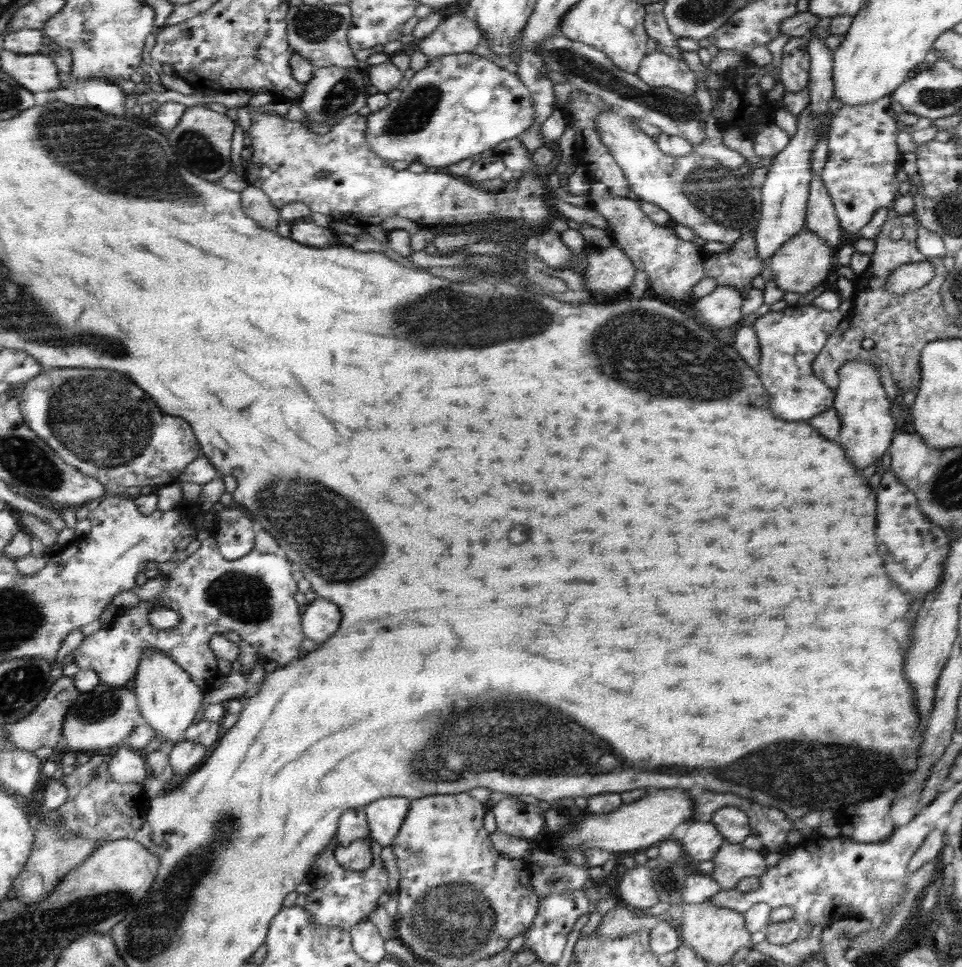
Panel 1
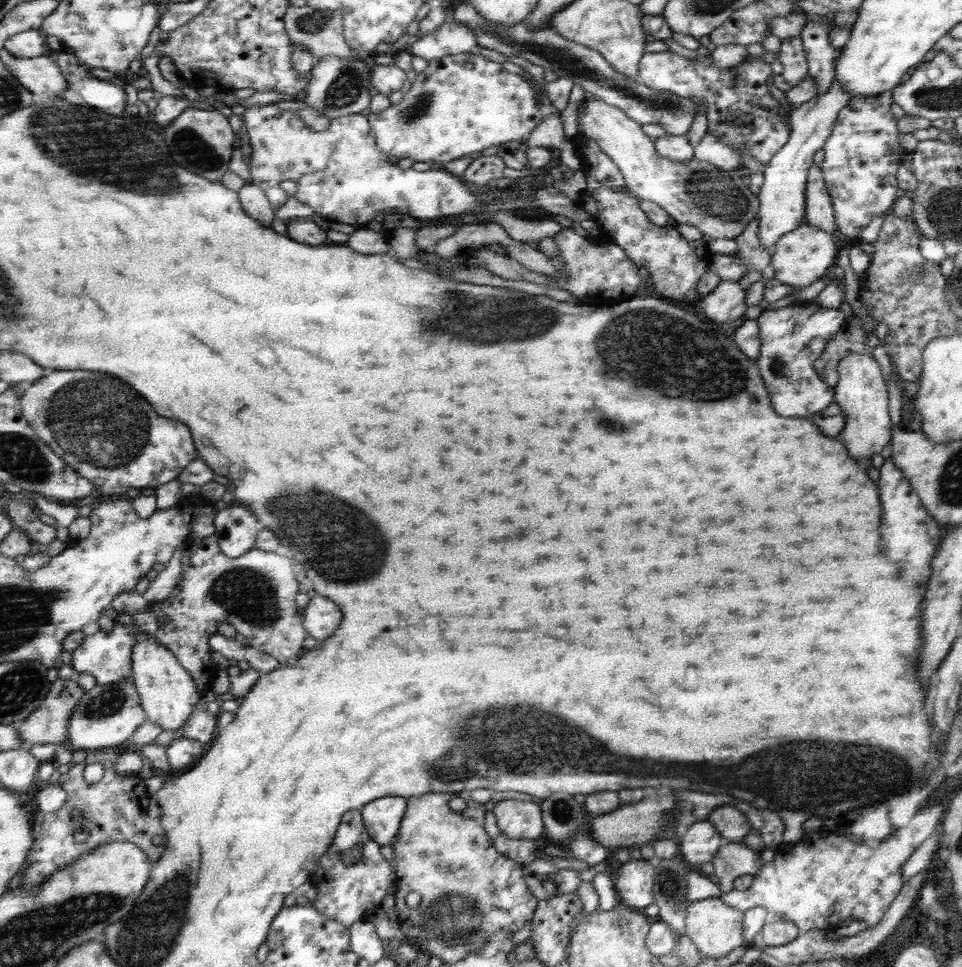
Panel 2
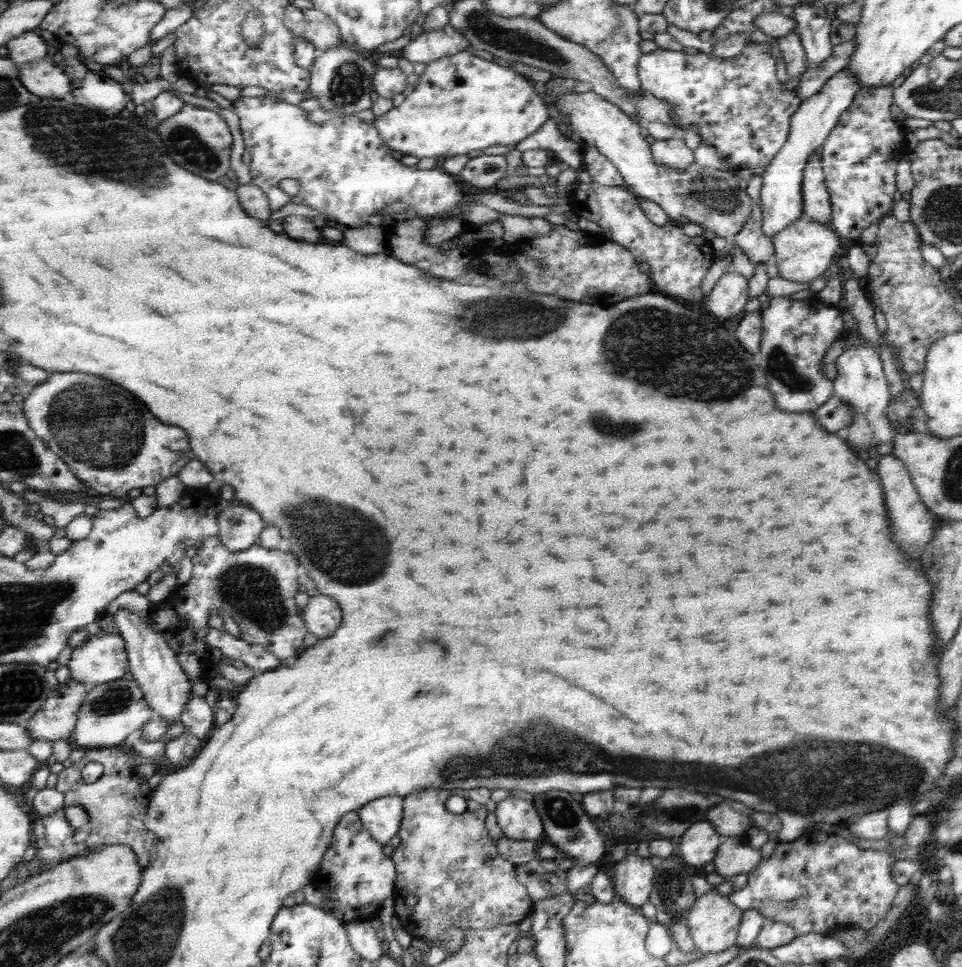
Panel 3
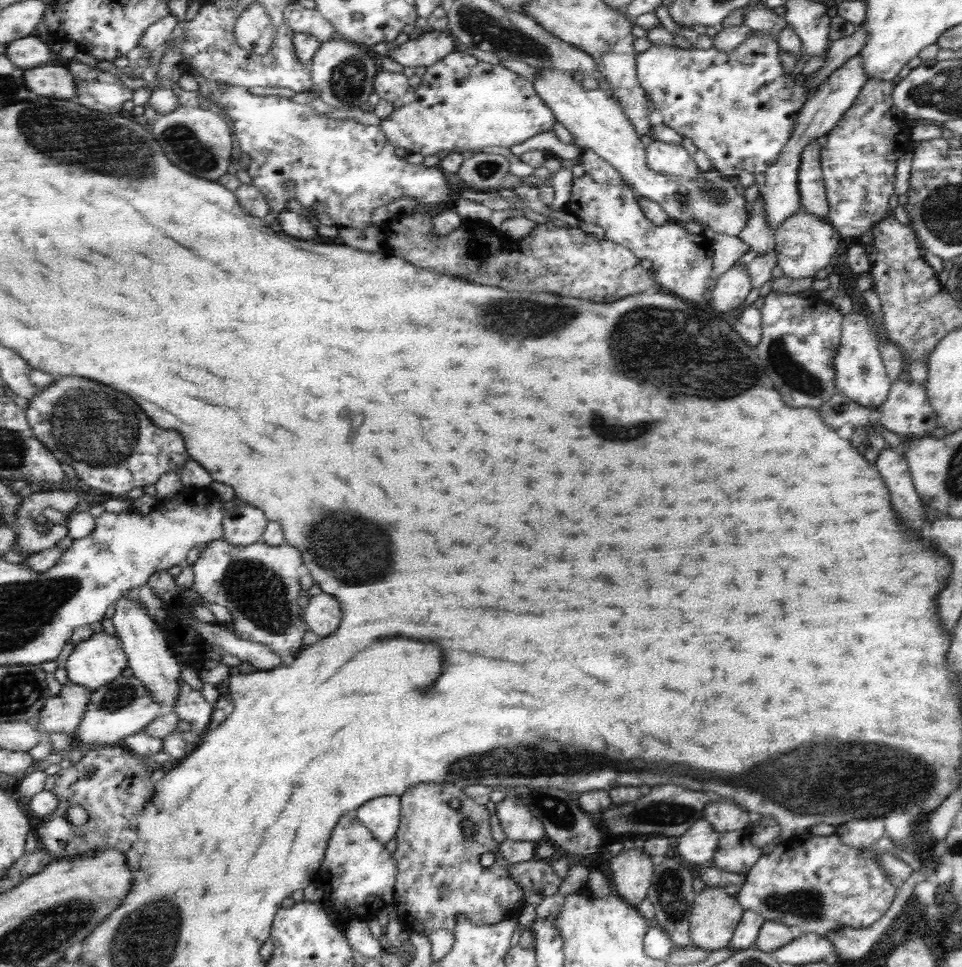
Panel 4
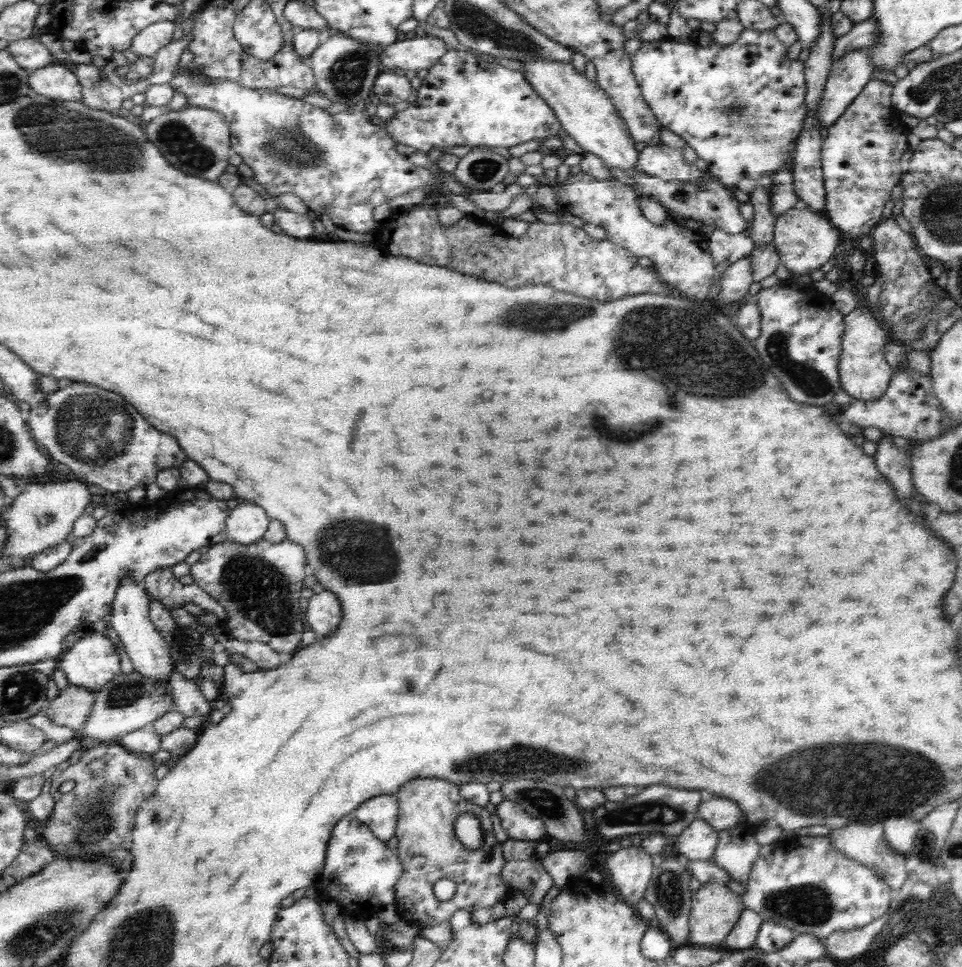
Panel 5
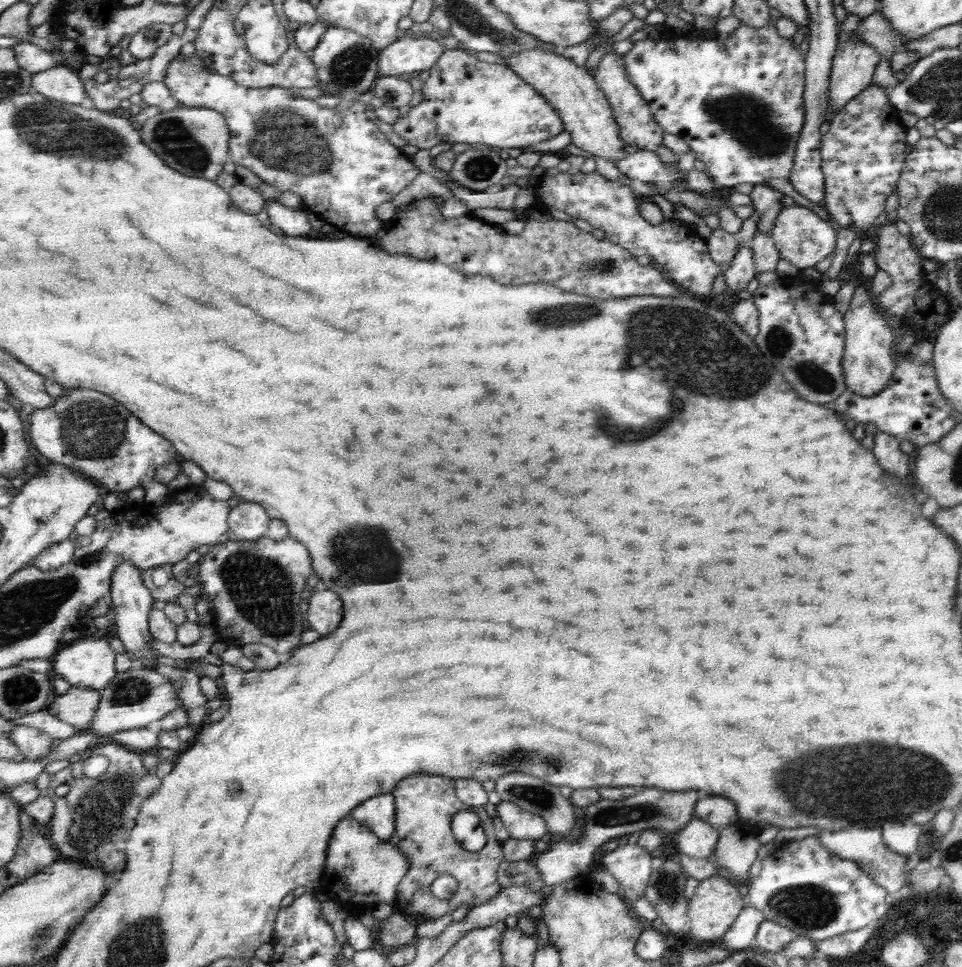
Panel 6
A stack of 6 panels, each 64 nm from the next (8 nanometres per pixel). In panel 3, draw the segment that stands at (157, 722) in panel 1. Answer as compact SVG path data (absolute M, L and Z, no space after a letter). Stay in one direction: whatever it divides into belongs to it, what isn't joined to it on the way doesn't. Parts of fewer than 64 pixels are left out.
M119 610L115 616L115 630L121 634L123 640L127 640L127 654L131 658L131 674L135 682L139 682L139 688L143 690L147 702L155 710L155 714L167 718L171 724L175 720L181 720L185 702L191 700L193 694L193 682L187 670L179 664L179 654L171 650L171 644L167 642L167 636L161 636L147 618L137 616L129 610Z

